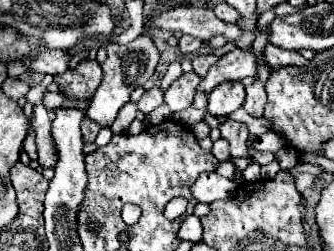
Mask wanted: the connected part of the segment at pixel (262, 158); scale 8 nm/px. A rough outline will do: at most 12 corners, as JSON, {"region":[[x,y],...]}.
{"region":[[249,137],[247,147],[251,157],[259,165],[267,165],[275,159],[273,153],[263,153],[253,149],[253,137]]}

